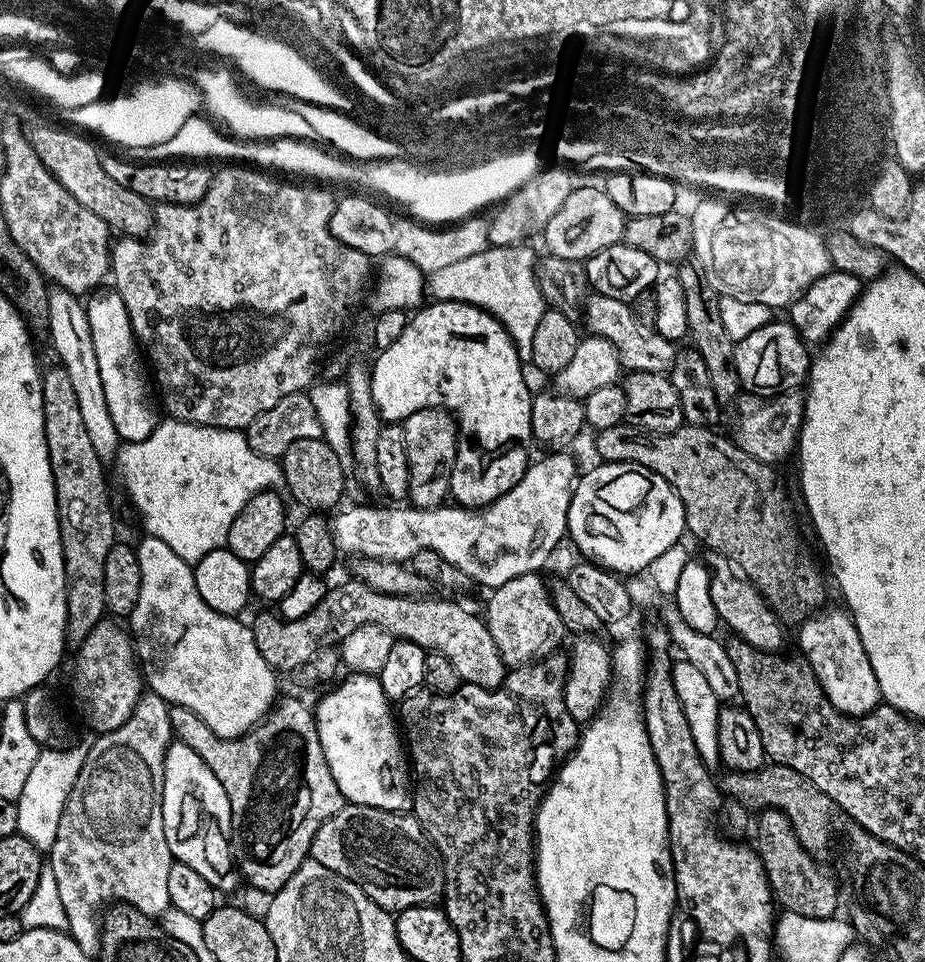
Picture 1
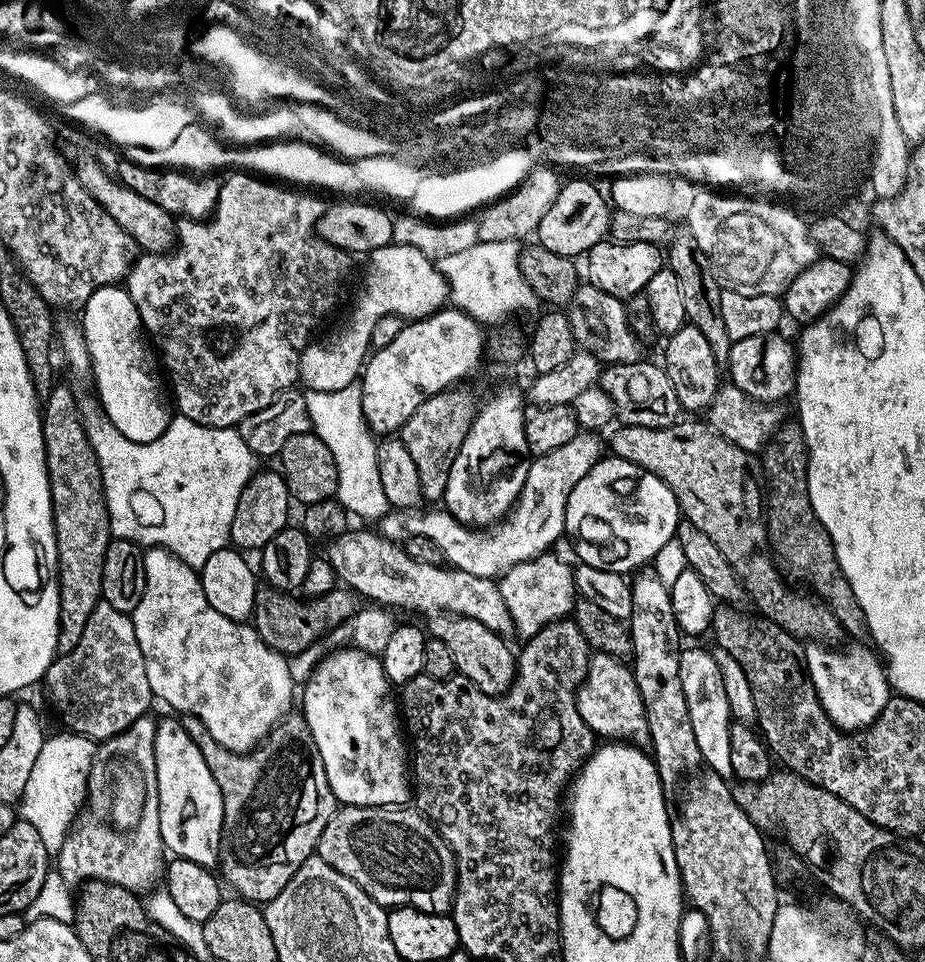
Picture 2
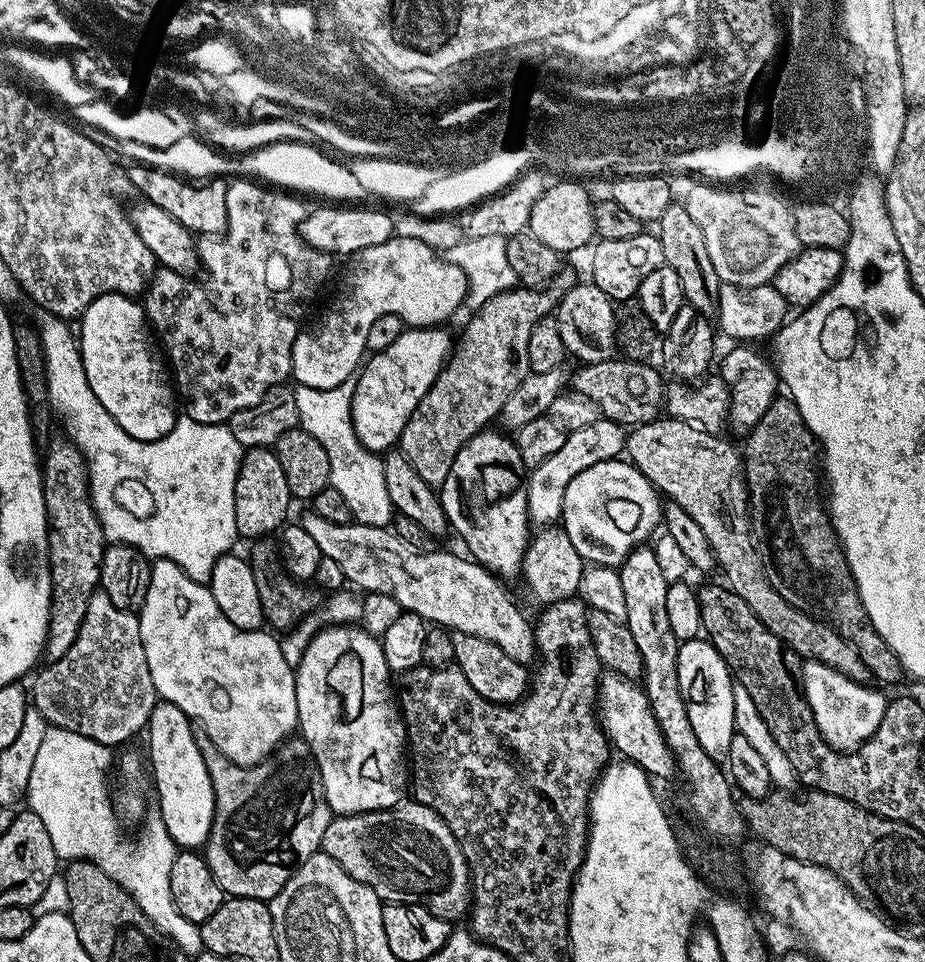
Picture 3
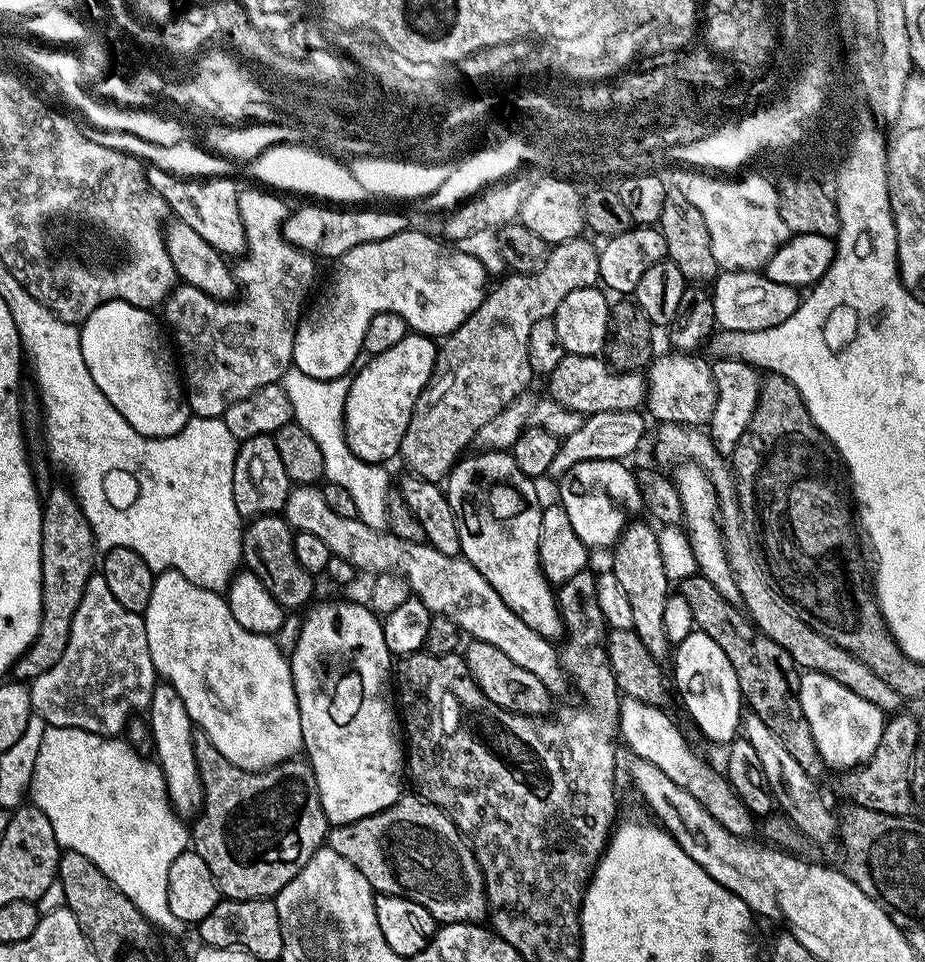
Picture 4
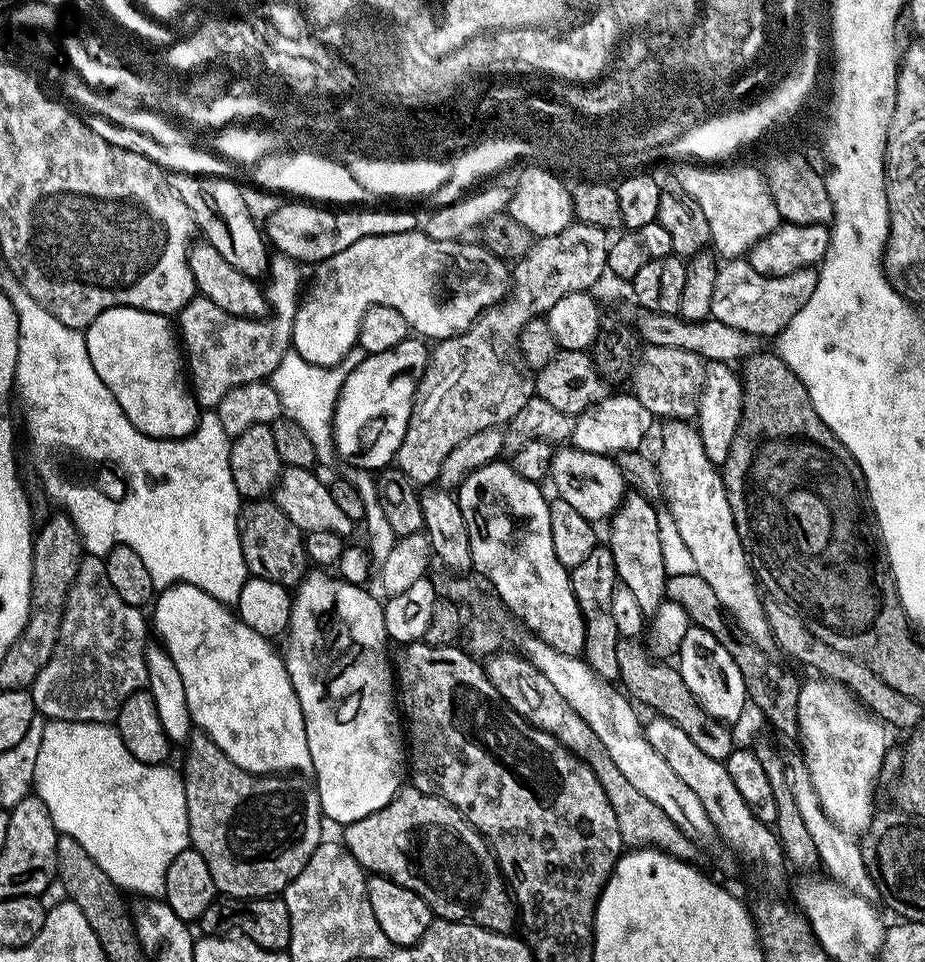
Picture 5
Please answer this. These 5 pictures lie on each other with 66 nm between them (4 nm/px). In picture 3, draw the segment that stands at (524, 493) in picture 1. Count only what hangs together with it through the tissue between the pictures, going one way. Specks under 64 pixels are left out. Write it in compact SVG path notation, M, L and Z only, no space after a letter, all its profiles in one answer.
M600 417L590 427L583 427L569 433L561 449L546 458L541 466L529 471L527 481L527 508L528 519L536 526L547 526L557 523L563 515L566 487L572 478L597 465L598 462L617 459L627 447L627 429L607 417Z

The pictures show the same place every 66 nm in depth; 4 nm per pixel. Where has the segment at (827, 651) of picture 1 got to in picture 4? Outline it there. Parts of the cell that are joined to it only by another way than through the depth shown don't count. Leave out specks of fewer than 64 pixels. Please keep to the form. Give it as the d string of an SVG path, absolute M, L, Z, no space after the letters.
M801 671L799 675L796 696L800 699L802 714L810 726L810 734L814 736L814 746L825 765L829 769L851 770L861 767L875 756L882 742L886 714L878 710L878 706L866 702L866 698L858 698L854 690L846 690L842 682L826 678L826 674Z

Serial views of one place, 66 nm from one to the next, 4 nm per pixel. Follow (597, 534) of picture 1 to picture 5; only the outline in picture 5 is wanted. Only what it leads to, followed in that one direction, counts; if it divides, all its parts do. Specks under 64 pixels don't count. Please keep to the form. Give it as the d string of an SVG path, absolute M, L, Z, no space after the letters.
M560 446L555 449L551 461L550 484L556 487L555 495L570 503L578 514L584 515L591 522L597 522L597 520L607 521L626 495L625 473L621 472L620 467L611 455L588 453L573 446Z

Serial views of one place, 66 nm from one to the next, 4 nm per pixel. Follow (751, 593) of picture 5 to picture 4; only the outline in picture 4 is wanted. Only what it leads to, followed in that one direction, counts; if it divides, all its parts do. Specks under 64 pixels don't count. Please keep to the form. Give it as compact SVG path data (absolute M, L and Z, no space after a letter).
M689 463L681 465L681 468L674 476L676 489L682 499L683 523L688 534L688 541L691 543L691 550L694 552L697 571L699 575L707 578L712 586L724 598L732 603L740 599L738 586L734 581L733 571L730 570L728 555L725 552L724 536L721 534L718 521L719 504L716 491L710 482L708 475L696 464Z

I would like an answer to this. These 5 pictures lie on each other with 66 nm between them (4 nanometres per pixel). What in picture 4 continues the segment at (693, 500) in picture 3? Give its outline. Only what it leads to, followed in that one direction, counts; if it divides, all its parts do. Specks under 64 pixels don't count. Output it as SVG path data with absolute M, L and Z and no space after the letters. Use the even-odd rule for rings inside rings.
M660 424L656 432L656 456L664 464L691 462L702 468L716 491L719 504L718 521L721 534L724 536L725 552L728 555L730 570L738 586L739 603L749 620L752 621L761 636L770 638L784 652L789 661L797 664L797 669L805 672L826 674L826 678L834 678L834 682L842 682L846 690L854 690L858 698L866 698L866 702L878 706L885 714L895 714L901 711L902 698L894 686L882 682L866 662L854 658L842 646L830 642L822 634L815 632L803 615L786 607L779 592L770 583L766 569L754 547L754 540L746 531L744 514L740 511L740 498L736 495L736 477L729 461L712 443L712 437L707 431L696 426L682 424ZM745 532L745 533L744 533ZM753 548L753 549L752 549ZM785 608L785 609L784 609ZM788 611L788 612L787 612ZM796 615L796 616L795 616Z

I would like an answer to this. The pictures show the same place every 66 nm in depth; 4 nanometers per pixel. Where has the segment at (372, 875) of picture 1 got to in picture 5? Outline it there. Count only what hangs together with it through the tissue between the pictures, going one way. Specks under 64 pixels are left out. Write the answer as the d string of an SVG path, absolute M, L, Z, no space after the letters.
M401 787L389 804L358 822L343 825L342 843L365 873L384 876L406 890L414 890L427 902L429 908L441 920L459 920L479 924L491 932L511 933L518 924L518 913L504 882L496 857L489 848L487 839L481 836L453 804L448 804L435 794L420 791L419 787Z

